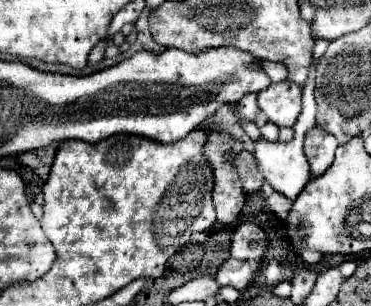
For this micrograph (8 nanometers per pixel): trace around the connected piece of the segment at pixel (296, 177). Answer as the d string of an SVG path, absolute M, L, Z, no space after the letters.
M318 39L313 52L312 68L310 68L310 78L308 84L304 88L304 118L300 118L300 124L296 124L296 136L290 142L270 142L266 138L258 138L254 140L254 158L258 162L258 170L264 176L264 180L268 180L272 184L274 190L278 190L280 194L284 194L286 198L294 200L302 188L306 186L306 182L310 180L310 164L306 160L304 154L304 134L316 126L316 100L314 100L314 78L316 78L316 66L318 60L324 55L328 46L329 40Z

